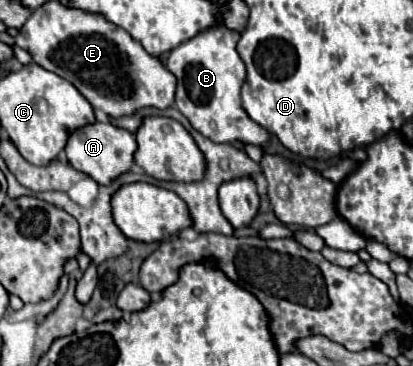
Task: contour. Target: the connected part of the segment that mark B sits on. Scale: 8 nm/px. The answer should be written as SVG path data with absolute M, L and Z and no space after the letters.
M214 24L198 32L194 38L176 46L166 60L166 68L176 76L176 108L190 120L192 128L214 142L250 142L256 146L268 144L268 132L256 124L242 108L240 88L246 80L246 66L236 52L240 34Z

